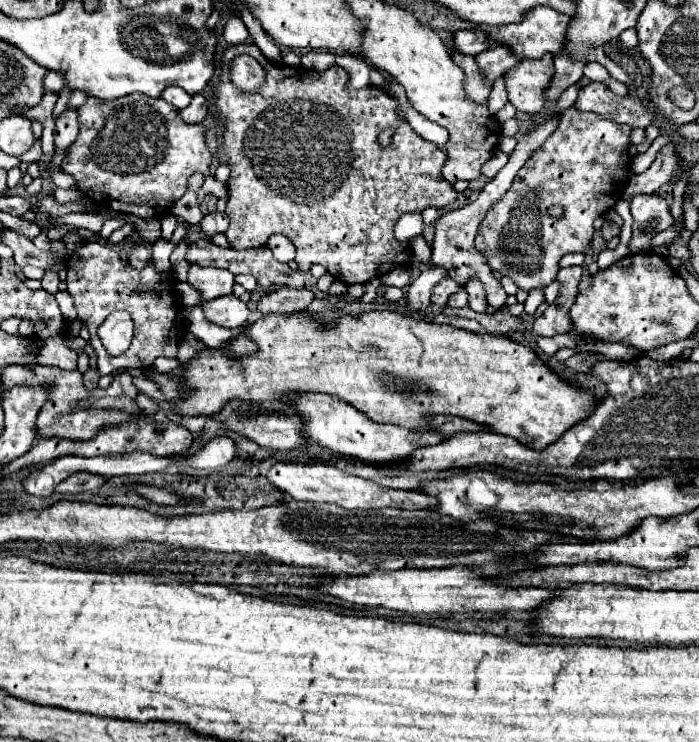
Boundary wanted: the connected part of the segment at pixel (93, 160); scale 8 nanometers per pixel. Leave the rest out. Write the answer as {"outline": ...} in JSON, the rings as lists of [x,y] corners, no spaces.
{"outline":[[[130,94],[112,102],[88,98],[86,104],[80,106],[80,134],[78,140],[68,148],[68,154],[64,154],[60,166],[76,180],[76,188],[94,204],[118,210],[118,202],[122,202],[122,212],[130,212],[140,218],[160,218],[158,214],[168,212],[170,206],[184,196],[188,190],[188,180],[194,172],[202,172],[206,182],[212,182],[208,168],[210,162],[212,154],[204,144],[202,124],[182,122],[178,110],[162,98]]]}

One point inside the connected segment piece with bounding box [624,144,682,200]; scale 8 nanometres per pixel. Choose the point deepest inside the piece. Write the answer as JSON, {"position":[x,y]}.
{"position":[667,162]}

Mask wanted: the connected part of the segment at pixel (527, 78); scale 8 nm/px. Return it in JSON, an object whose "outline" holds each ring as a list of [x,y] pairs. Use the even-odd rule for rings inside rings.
{"outline":[[[544,54],[538,60],[520,60],[516,68],[504,74],[508,102],[526,114],[540,110],[544,98],[542,90],[552,80],[552,54]]]}

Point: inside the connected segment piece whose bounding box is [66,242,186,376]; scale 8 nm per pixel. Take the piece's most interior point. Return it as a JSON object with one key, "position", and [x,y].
{"position":[100,283]}

